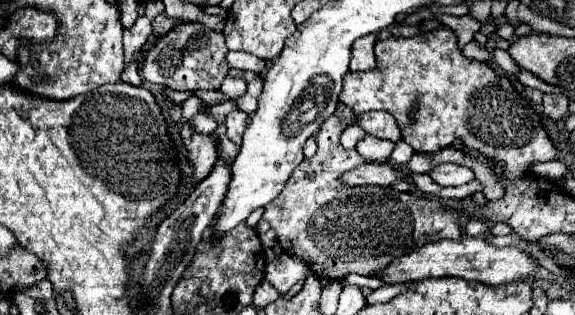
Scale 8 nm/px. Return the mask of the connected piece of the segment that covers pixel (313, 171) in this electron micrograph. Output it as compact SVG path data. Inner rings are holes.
M343 104L337 106L337 112L323 122L319 134L315 136L317 140L317 154L313 158L305 158L291 174L287 186L283 188L283 194L279 194L279 200L271 202L271 206L265 206L263 218L271 224L271 228L277 232L277 240L281 248L287 254L295 254L303 262L309 264L309 268L317 274L317 278L331 278L331 280L343 280L345 274L357 272L363 276L373 274L375 270L387 266L391 258L399 258L427 242L433 240L459 240L461 238L461 228L457 222L457 214L453 210L443 208L437 200L427 200L417 194L407 194L407 192L397 192L393 188L379 188L371 186L367 188L367 196L359 190L359 200L361 204L355 202L355 188L343 186L339 180L343 172L355 168L357 164L365 164L361 154L357 150L345 150L339 144L339 134L345 128L351 126L356 121L356 116L351 110L347 110Z

